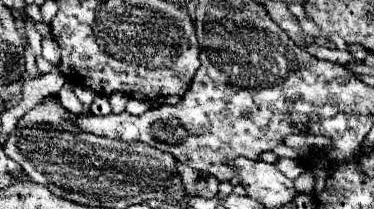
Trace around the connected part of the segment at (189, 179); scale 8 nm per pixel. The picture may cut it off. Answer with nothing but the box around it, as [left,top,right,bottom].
[176,164,210,192]

